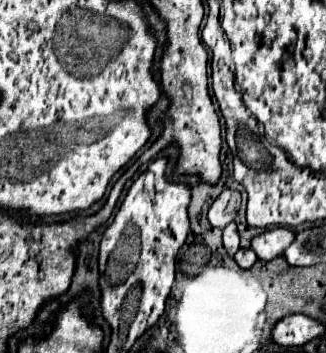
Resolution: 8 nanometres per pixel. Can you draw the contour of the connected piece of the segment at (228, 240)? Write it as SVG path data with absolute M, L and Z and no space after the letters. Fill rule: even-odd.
M231 222L231 224L223 230L223 246L225 246L225 250L227 250L229 256L233 256L233 254L239 250L239 232L237 232L235 222Z

